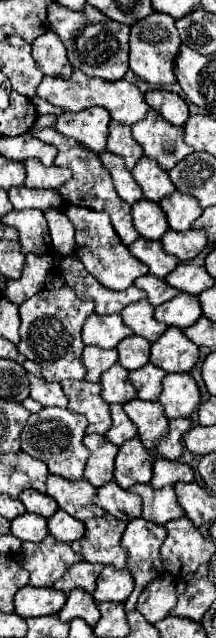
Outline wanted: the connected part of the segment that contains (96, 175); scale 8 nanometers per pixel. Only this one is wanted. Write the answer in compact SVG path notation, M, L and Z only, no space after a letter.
M33 126L31 128L31 134L43 142L49 142L53 146L59 148L59 154L55 158L55 164L57 166L69 166L69 170L73 172L73 178L63 184L57 192L69 202L69 204L75 204L75 206L85 206L85 208L91 208L91 210L103 210L111 216L111 224L117 232L117 236L121 238L121 242L125 246L129 246L131 242L135 242L139 238L135 226L133 226L133 218L131 218L131 206L127 206L127 202L121 202L121 198L115 194L115 188L113 188L113 182L111 182L111 174L107 174L107 170L101 166L101 160L95 152L87 150L83 144L71 140L71 138L65 138L63 134L59 134L55 128L39 128L39 126Z

